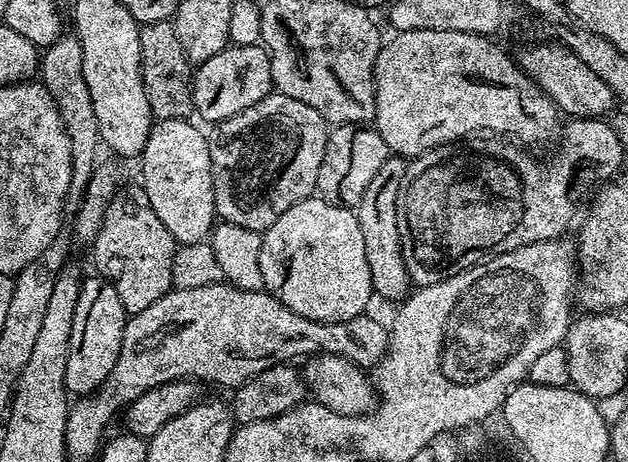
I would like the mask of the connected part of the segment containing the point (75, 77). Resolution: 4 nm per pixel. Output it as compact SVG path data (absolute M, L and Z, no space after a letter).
M65 33L58 41L43 48L38 59L38 75L60 110L66 133L72 142L72 184L66 200L69 208L79 207L84 197L84 187L97 166L96 147L100 143L98 117L94 117L94 101L90 101L90 89L86 89L86 77L82 77L82 45L75 34Z

